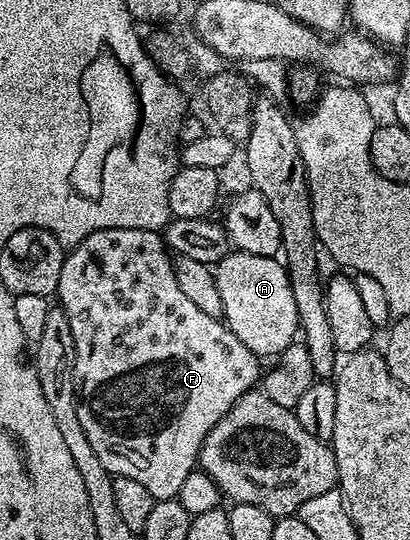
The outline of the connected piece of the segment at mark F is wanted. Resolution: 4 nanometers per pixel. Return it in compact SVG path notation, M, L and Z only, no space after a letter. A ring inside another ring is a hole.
M103 229L91 233L82 243L77 244L65 256L65 264L63 265L63 273L59 277L59 285L57 286L56 298L59 305L67 313L67 321L71 321L71 337L73 338L73 384L77 390L77 416L79 417L79 425L83 425L83 433L87 433L87 441L91 441L91 449L95 449L95 454L99 456L99 461L103 461L103 465L109 470L110 475L116 477L131 477L131 481L139 481L139 485L143 485L147 489L147 493L151 493L151 497L156 500L176 499L183 480L186 479L187 473L191 473L199 463L201 454L201 446L207 437L207 433L211 433L211 429L215 429L215 425L225 416L231 409L231 405L235 405L235 401L239 397L243 397L243 393L254 390L258 386L259 380L263 375L263 367L260 367L259 356L251 353L251 349L247 349L247 345L243 345L243 341L239 341L239 337L235 337L235 333L231 333L221 319L215 317L207 317L207 313L202 313L192 301L183 293L183 289L179 289L179 281L175 281L175 269L173 268L173 259L168 247L165 246L165 240L156 231L148 231L147 229Z

